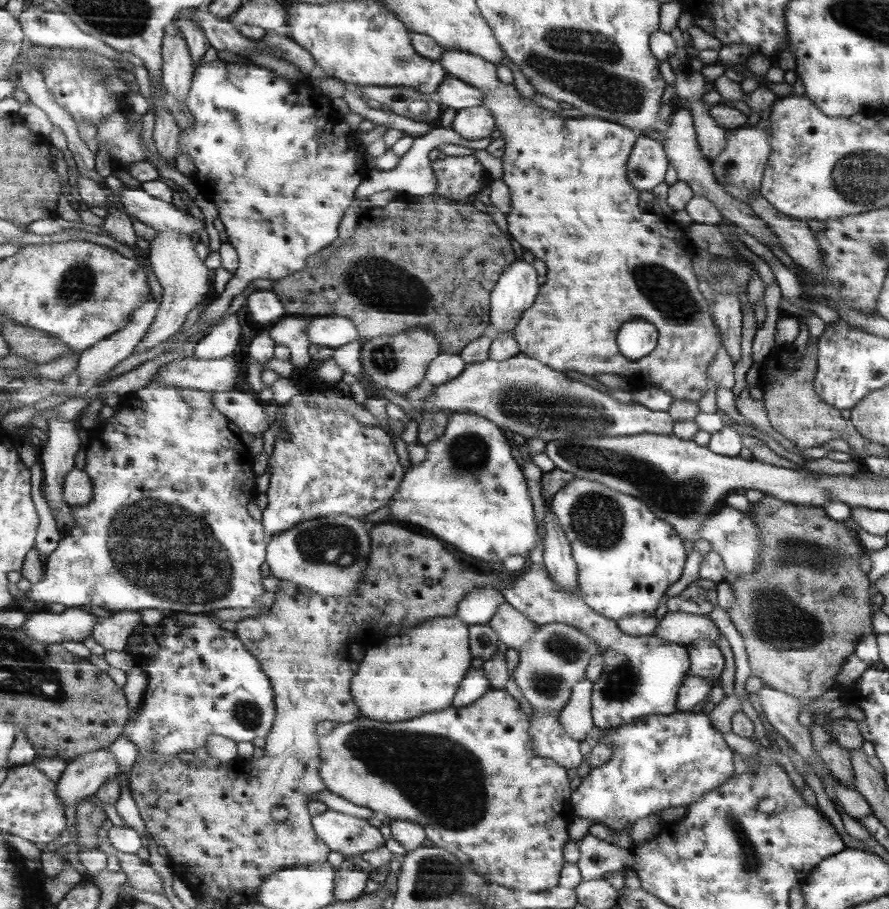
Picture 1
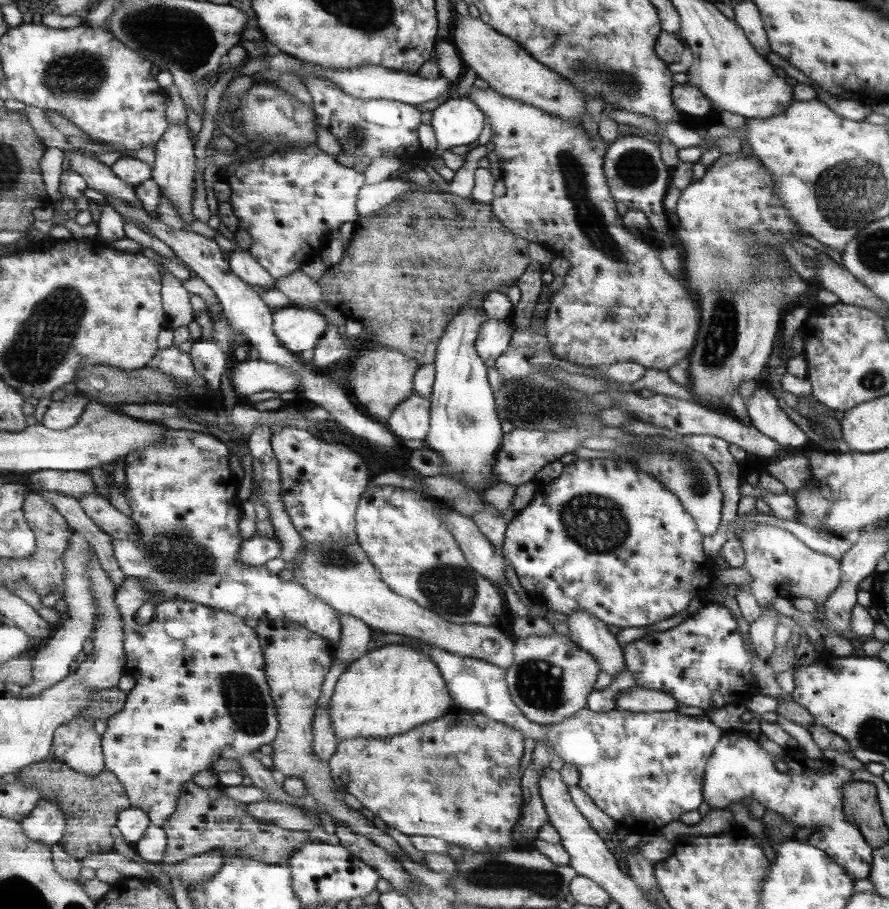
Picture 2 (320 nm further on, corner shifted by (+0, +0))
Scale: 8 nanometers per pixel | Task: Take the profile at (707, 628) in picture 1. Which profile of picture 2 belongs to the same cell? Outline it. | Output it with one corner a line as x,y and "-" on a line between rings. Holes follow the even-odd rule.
567,635
527,636
514,642
514,663
505,670
505,682
513,704
535,724
553,724
587,706
587,697
601,668

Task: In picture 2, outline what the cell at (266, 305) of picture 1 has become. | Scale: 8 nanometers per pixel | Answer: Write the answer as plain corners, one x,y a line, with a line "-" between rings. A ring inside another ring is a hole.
236,248
230,252
228,261
231,271
249,285
261,287
265,291
276,288
275,278
263,268
249,250
242,251

